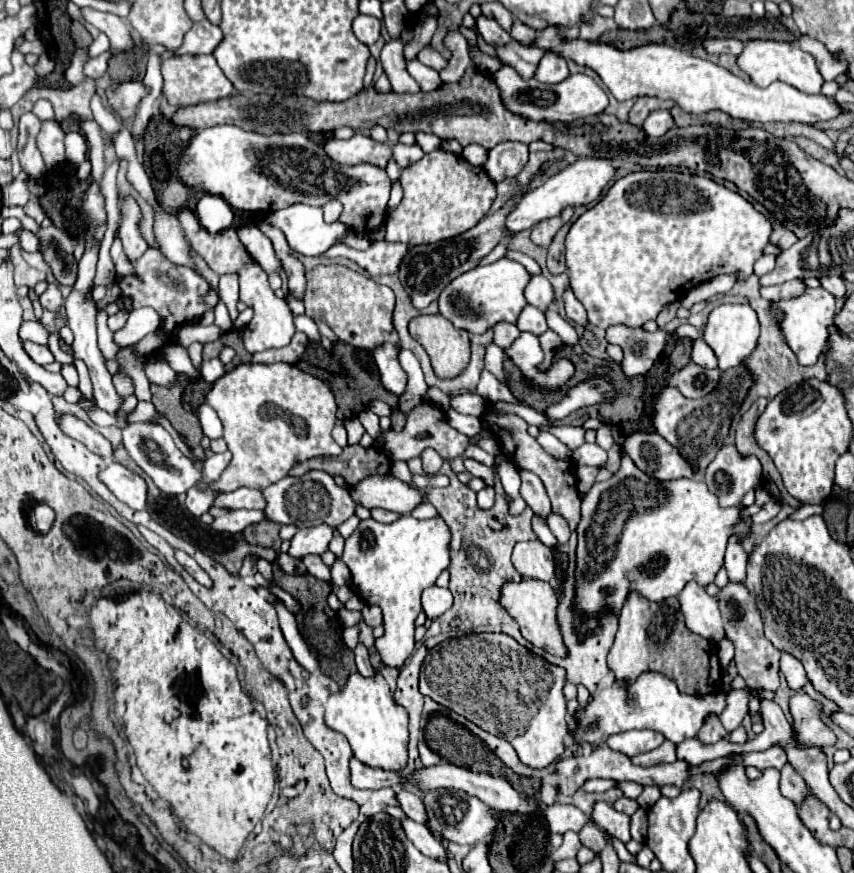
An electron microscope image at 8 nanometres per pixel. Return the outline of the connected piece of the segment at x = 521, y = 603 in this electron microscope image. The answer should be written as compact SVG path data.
M541 580L509 582L501 590L501 604L519 622L521 634L533 646L539 646L539 648L543 648L549 654L559 656L559 658L565 658L567 656L567 648L563 644L563 634L561 634L559 622L557 622L557 604L559 604L559 598L557 598L557 592L553 590L551 584L545 584Z

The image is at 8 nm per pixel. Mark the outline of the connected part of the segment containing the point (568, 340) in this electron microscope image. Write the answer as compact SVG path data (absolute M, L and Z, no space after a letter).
M549 308L549 312L545 312L545 316L547 316L549 328L563 340L563 344L579 344L577 330L567 320L563 320L555 308Z

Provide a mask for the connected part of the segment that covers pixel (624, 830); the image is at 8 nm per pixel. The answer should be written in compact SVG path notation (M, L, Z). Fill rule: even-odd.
M597 802L595 804L593 820L599 828L607 830L613 838L619 838L623 844L627 844L631 840L631 836L629 836L629 822L631 822L629 816L617 812L607 802Z

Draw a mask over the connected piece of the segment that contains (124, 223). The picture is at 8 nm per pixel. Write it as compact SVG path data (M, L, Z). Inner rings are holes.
M133 198L125 200L125 204L121 206L121 228L119 228L119 236L121 236L121 242L123 242L123 250L127 254L127 258L133 262L137 258L141 258L145 254L145 250L149 248L145 244L145 240L141 238L141 232L139 232L139 218L141 218L141 212L135 204Z

